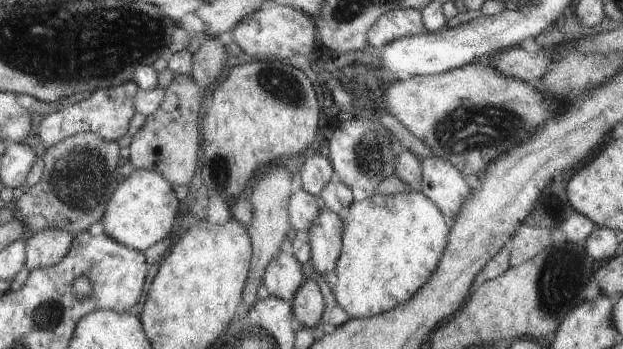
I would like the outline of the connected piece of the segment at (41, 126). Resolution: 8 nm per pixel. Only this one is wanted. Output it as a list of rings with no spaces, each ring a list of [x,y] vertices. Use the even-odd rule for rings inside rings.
[[[132,79],[119,86],[95,89],[88,99],[72,103],[59,112],[45,114],[40,123],[36,125],[34,134],[38,135],[44,149],[78,132],[92,132],[103,140],[116,142],[126,133],[129,119],[134,112],[133,97],[138,90],[139,87]]]

